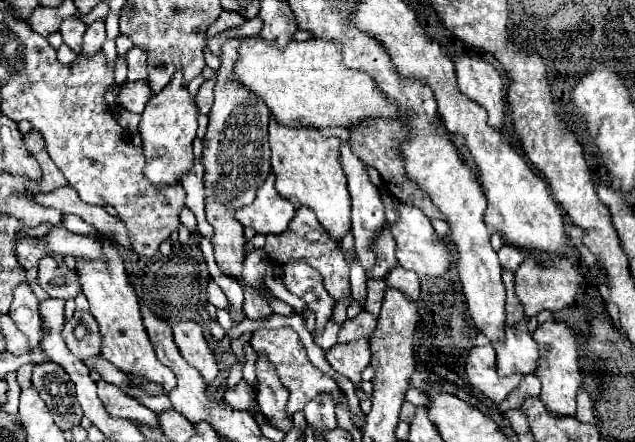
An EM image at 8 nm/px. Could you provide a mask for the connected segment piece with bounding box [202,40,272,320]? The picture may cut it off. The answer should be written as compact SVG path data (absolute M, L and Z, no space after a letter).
M228 40L222 44L222 66L218 70L218 82L214 88L216 100L210 110L210 124L204 136L204 190L206 190L206 218L214 226L212 246L216 254L216 262L220 270L232 278L236 278L244 288L244 312L250 320L264 318L272 314L268 302L250 292L250 288L242 282L242 262L244 262L244 232L242 224L234 218L238 208L248 206L256 198L258 186L270 174L270 148L268 148L268 108L256 96L248 94L244 86L236 86L232 82L232 66L238 58L236 40Z

